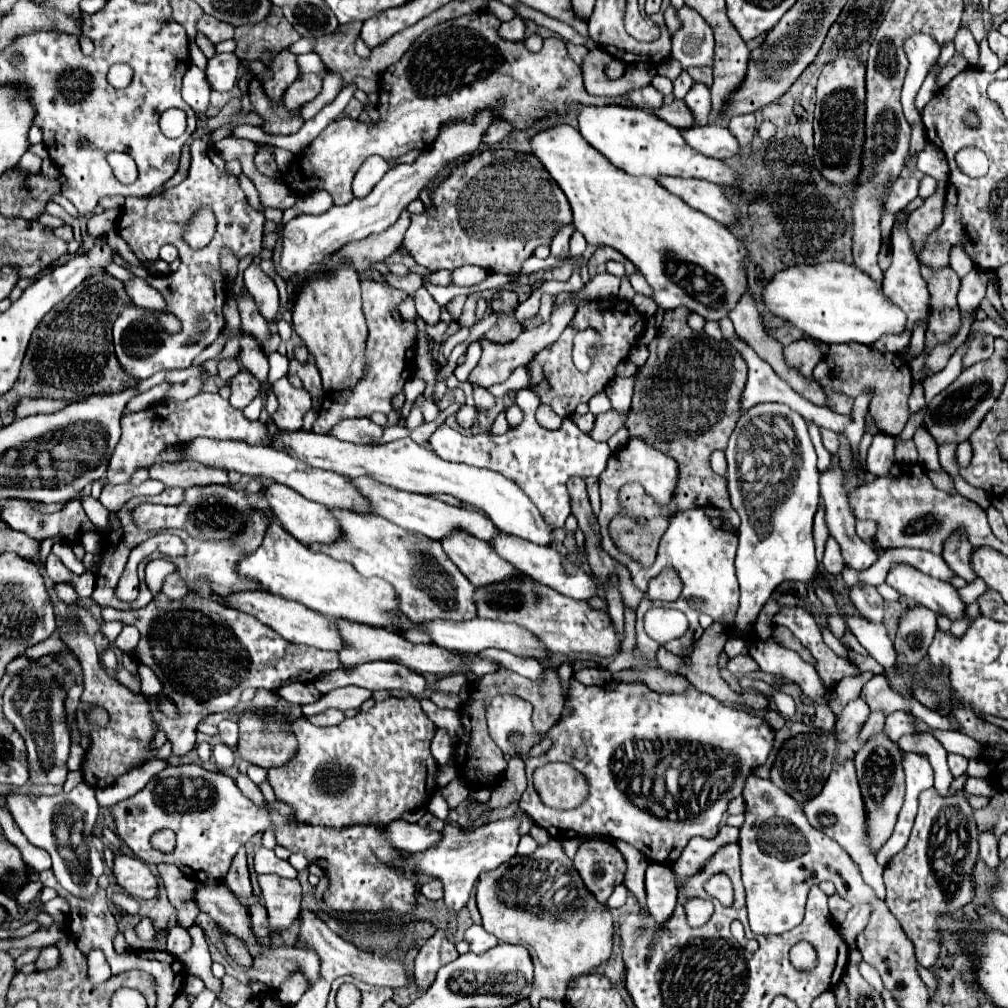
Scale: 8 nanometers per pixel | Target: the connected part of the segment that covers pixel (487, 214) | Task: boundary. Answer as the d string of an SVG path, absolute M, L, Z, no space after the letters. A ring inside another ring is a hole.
M495 148L493 154L483 152L479 158L463 162L447 180L439 184L435 192L431 192L431 200L437 208L437 214L413 214L411 226L403 238L403 246L409 250L415 262L431 272L475 264L491 274L519 274L523 262L531 258L537 246L549 246L553 234L557 234L561 226L569 226L573 222L571 206L563 190L541 166L541 162L533 154L501 148Z

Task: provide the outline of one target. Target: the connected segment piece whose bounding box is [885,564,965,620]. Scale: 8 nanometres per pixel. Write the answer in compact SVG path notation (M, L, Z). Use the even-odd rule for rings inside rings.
M893 564L885 582L907 600L915 600L935 612L949 616L951 620L963 616L965 612L965 604L949 582L921 574L921 570L913 566Z

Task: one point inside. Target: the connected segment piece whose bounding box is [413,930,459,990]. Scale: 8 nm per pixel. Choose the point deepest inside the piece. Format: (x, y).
(438, 951)

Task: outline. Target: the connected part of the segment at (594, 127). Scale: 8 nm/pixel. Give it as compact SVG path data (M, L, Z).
M609 104L609 106L581 106L577 114L577 122L583 138L599 150L611 164L621 168L631 176L649 176L657 178L661 174L683 176L683 178L703 178L713 184L733 186L737 182L737 174L725 162L707 158L695 152L679 134L677 128L669 126L665 120L655 114L647 114L645 110Z

